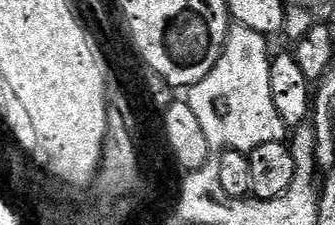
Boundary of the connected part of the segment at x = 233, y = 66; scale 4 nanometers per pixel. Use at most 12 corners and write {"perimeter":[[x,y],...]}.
{"perimeter":[[255,30],[228,33],[186,91],[210,145],[250,152],[289,127]]}

